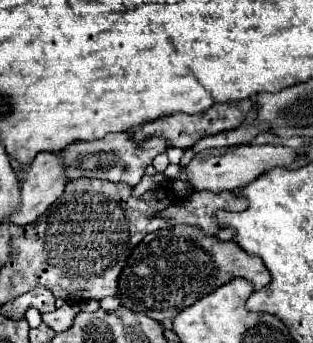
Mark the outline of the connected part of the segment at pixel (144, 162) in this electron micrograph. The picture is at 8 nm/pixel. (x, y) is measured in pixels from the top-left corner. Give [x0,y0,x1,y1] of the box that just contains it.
[60,132,166,186]

